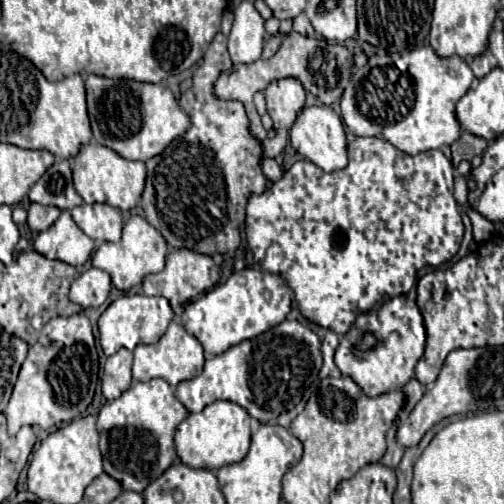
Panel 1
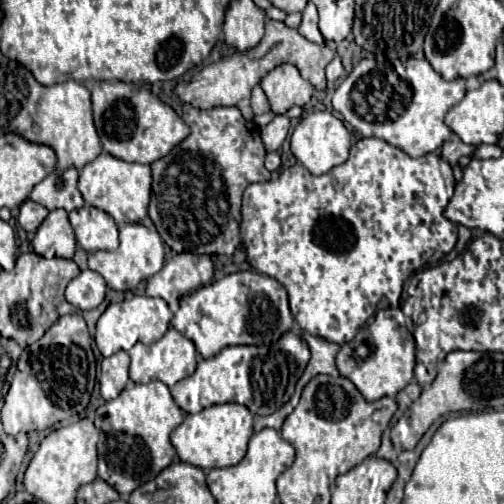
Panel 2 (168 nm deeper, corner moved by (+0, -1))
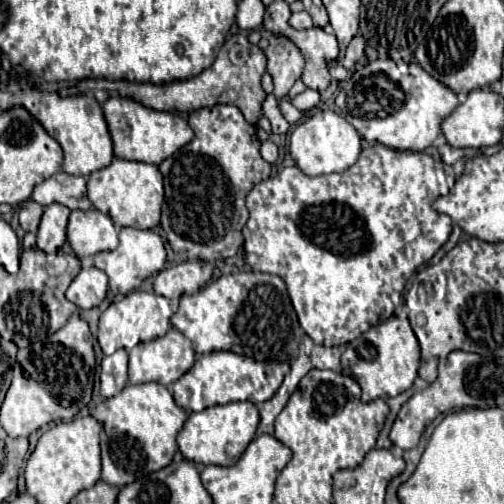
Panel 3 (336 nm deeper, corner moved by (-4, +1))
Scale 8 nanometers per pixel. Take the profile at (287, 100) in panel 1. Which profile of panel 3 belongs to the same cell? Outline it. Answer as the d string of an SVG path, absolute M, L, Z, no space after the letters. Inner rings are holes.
M270 35L264 55L268 59L268 73L274 77L272 93L276 99L282 99L288 95L294 81L300 79L304 71L304 55L284 35Z

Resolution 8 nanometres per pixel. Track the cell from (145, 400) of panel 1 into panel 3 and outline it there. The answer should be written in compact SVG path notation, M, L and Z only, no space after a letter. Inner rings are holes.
M142 383L142 385L126 385L118 395L102 401L94 413L92 413L100 423L102 423L102 481L112 483L116 487L122 487L124 483L132 483L142 475L148 475L152 471L158 471L160 467L166 467L174 453L178 451L176 445L176 435L180 433L186 413L182 407L174 403L172 393L168 387L160 383Z

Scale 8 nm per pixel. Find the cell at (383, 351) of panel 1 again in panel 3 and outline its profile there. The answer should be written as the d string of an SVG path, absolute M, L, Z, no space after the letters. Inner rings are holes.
M390 317L384 323L368 329L364 335L346 345L342 355L342 373L356 379L362 389L362 401L374 401L384 397L396 397L412 387L420 367L420 345L408 323L408 319Z

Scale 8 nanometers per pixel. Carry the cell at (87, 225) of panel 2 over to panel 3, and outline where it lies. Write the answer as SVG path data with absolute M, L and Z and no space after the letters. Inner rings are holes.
M96 209L72 211L66 227L66 239L78 259L118 247L118 229L112 219Z

